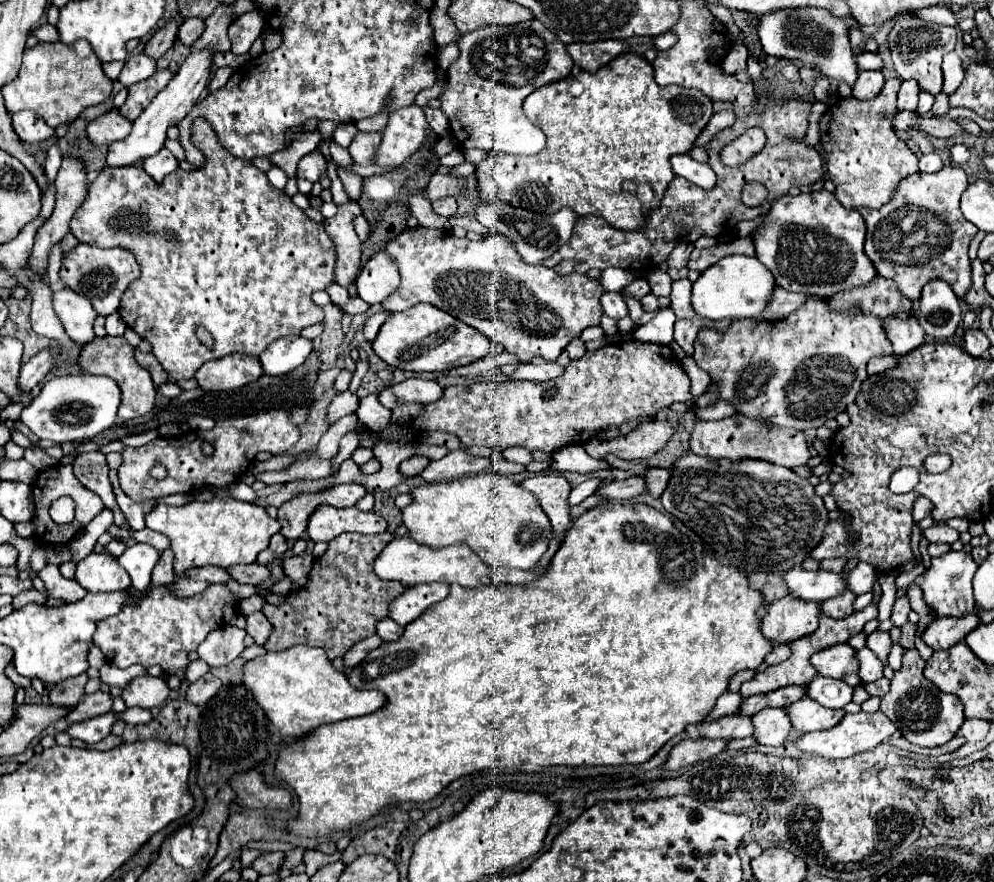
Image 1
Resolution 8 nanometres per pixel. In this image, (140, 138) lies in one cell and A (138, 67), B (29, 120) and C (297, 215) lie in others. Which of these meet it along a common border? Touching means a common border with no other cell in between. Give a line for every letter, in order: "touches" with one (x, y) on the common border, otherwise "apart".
A: apart
B: apart
C: touches (122, 166)

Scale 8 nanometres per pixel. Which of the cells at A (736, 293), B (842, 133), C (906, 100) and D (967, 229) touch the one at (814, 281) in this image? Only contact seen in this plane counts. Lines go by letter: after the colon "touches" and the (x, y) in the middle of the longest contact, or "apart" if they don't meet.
A: touches (766, 268)
B: touches (842, 205)
C: apart
D: touches (864, 242)

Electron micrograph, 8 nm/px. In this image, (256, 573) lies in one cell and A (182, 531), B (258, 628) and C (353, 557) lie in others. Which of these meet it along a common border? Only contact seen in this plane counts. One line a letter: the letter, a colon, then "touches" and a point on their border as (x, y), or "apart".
A: touches (241, 563)
B: apart
C: apart

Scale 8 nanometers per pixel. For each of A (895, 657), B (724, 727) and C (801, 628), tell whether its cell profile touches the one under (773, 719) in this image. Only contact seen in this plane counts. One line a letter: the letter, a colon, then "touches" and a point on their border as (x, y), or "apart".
A: apart
B: touches (752, 726)
C: apart

